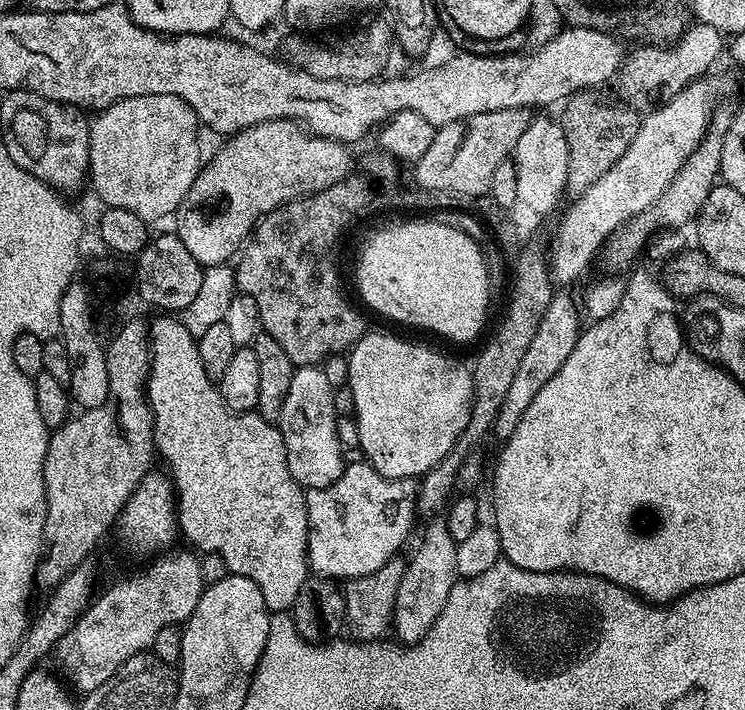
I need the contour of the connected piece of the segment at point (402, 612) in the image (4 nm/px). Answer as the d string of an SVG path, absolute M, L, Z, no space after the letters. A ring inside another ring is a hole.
M432 518L424 528L424 537L420 545L412 552L412 561L407 561L402 582L398 582L398 598L394 602L392 628L396 632L395 639L407 646L417 644L434 626L450 590L458 579L456 574L456 540L450 538L450 530L446 530L443 518Z

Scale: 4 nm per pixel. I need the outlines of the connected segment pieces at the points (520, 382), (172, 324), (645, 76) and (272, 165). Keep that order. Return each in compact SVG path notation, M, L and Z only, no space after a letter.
M560 290L553 295L550 306L546 306L546 314L542 314L542 323L539 324L534 339L530 341L530 346L526 349L522 362L518 362L518 371L514 373L506 398L502 398L502 410L498 410L494 429L497 441L506 441L510 438L510 434L514 434L514 426L518 426L518 422L522 422L522 414L526 414L530 402L534 402L538 390L542 390L542 386L546 386L546 382L550 382L550 378L554 378L554 374L558 374L558 370L562 370L566 358L570 358L571 352L574 351L574 346L582 331L582 323L580 324L582 312L577 301L575 304L564 292L567 291Z
M160 314L157 315L157 320L154 319L150 324L150 347L152 349L152 363L148 369L148 382L146 385L146 395L148 398L148 404L152 407L152 429L154 430L154 438L152 439L155 451L160 452L164 455L164 460L168 463L167 471L170 473L170 479L172 482L172 487L176 494L176 522L178 525L178 532L181 537L185 536L189 540L191 547L193 549L199 550L201 553L204 552L220 552L220 556L224 559L224 564L229 573L233 576L245 576L250 578L250 582L254 582L258 586L258 590L262 590L262 598L266 602L269 613L272 614L284 614L292 609L294 606L294 598L298 598L298 590L302 590L302 582L306 582L310 575L310 569L308 567L308 515L306 514L306 502L304 497L306 492L303 488L300 487L298 482L291 477L290 469L287 465L286 458L286 446L283 445L282 434L280 429L277 427L273 421L267 420L265 416L261 416L259 412L253 410L251 412L232 412L224 404L223 398L220 396L219 387L214 383L214 381L206 374L206 370L202 366L202 358L198 358L198 346L196 345L197 337L190 334L190 330L186 330L183 319L177 318L172 314Z
M696 22L684 29L680 39L667 46L645 43L633 47L620 61L620 71L614 77L614 85L620 91L619 99L637 110L651 110L670 102L685 86L713 71L712 63L726 48L725 37L714 26Z
M267 120L249 128L243 128L240 132L233 132L225 140L228 141L213 154L212 161L209 164L207 161L201 167L199 174L194 178L194 186L190 186L186 198L181 202L174 216L174 221L176 220L175 235L179 236L182 246L186 246L186 250L190 250L190 254L194 254L194 258L201 266L228 264L241 251L242 245L249 239L250 233L255 229L260 217L268 215L269 212L273 212L276 208L281 208L283 204L288 204L292 200L298 200L302 196L312 196L315 192L321 192L338 182L347 180L354 172L354 168L352 168L353 149L349 145L341 144L338 140L327 140L321 136L316 136L313 132L308 131L303 123L294 120Z

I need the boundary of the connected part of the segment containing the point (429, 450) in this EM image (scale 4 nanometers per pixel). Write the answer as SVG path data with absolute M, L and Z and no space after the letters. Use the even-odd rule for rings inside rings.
M365 331L363 338L351 348L347 353L348 357L348 382L347 391L352 391L352 404L356 407L356 436L360 439L360 448L364 451L363 459L371 464L378 474L386 478L395 480L411 480L425 476L454 446L454 442L466 430L466 422L470 418L470 406L472 405L472 369L466 363L459 364L456 360L451 360L448 356L443 356L440 352L435 352L432 348L427 348L424 344L415 344L412 340L403 340L400 336L391 336L388 332Z

